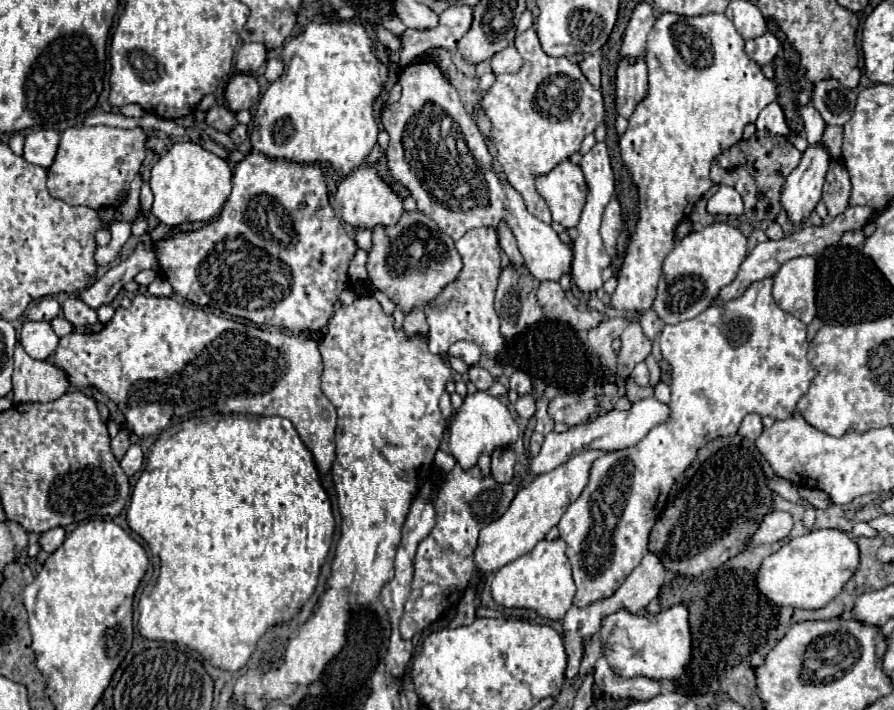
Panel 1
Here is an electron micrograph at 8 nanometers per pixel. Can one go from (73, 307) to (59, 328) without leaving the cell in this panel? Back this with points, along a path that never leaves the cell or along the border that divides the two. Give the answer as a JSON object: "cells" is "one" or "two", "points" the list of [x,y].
{"cells":"two","points":[[62,314],[64,315],[64,318],[68,320],[68,322],[71,322],[74,325],[75,331]]}

